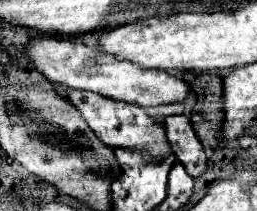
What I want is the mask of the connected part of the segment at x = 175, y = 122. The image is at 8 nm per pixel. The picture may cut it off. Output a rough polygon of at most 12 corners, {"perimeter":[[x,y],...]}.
{"perimeter":[[169,115],[165,133],[191,177],[205,171],[201,141],[189,117]]}

